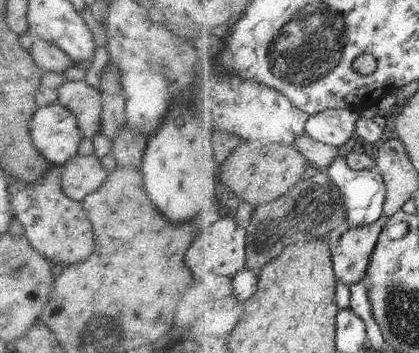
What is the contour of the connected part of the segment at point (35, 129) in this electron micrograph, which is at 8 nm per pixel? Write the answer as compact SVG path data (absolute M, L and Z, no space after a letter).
M52 104L39 108L29 123L29 136L34 149L38 150L51 165L64 167L65 163L78 153L78 146L82 141L77 117L60 104Z

